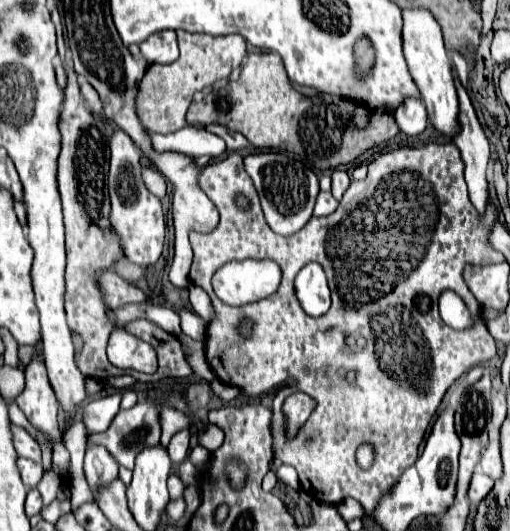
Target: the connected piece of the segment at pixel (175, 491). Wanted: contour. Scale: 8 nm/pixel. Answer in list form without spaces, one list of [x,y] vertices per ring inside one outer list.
[[[171,475],[171,477],[169,477],[169,495],[171,495],[171,499],[173,499],[173,501],[183,497],[185,487],[187,487],[187,485],[179,479],[179,475]]]

